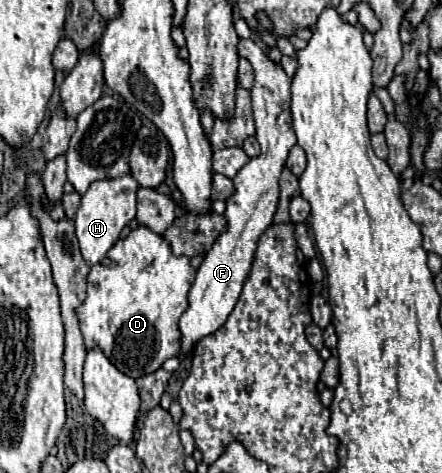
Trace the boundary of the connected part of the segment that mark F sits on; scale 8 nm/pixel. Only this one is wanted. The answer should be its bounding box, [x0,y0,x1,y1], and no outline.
[181,39,297,355]

